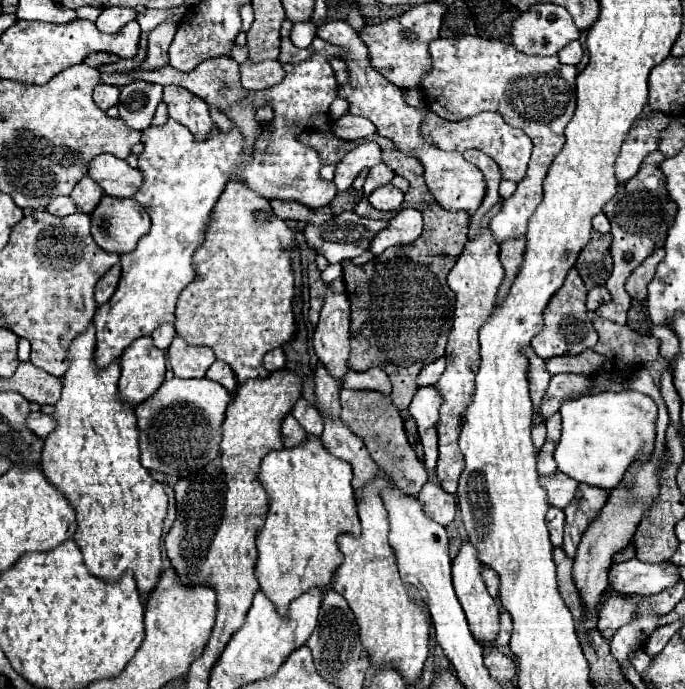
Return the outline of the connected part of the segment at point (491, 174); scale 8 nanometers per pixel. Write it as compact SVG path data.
M469 149L463 153L463 157L473 163L487 179L487 197L483 201L483 205L479 207L479 211L471 217L471 225L469 225L469 239L477 237L477 229L479 229L479 219L487 213L487 209L491 209L491 205L495 205L501 195L499 195L499 183L501 183L501 171L499 171L499 165L485 153L477 151L477 149Z

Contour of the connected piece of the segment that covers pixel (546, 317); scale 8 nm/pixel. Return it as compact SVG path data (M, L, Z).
M573 267L563 283L563 287L557 291L557 295L553 295L543 311L543 329L539 331L539 335L535 335L535 339L531 339L531 347L535 349L535 353L541 359L551 359L557 355L579 355L581 351L593 347L597 343L597 333L593 329L593 325L587 325L587 307L585 307L585 297L587 297L587 289L577 273L577 269Z

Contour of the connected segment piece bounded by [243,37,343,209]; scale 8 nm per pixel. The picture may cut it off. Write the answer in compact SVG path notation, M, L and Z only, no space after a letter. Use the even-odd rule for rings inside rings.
M319 37L313 39L311 49L313 49L313 57L303 63L297 63L293 73L285 75L283 83L271 87L269 91L251 91L251 95L247 97L247 103L251 103L253 107L271 103L275 111L275 119L269 125L261 127L261 135L255 141L253 161L243 169L243 181L255 193L267 199L299 201L307 205L309 209L319 209L319 207L329 205L337 189L333 183L323 181L319 177L321 159L317 151L297 141L297 135L309 129L311 115L327 113L333 99L337 99L337 81L335 81L335 73L327 59L341 57L343 51Z

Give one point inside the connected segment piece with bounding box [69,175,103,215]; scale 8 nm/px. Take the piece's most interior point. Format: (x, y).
(86, 195)

